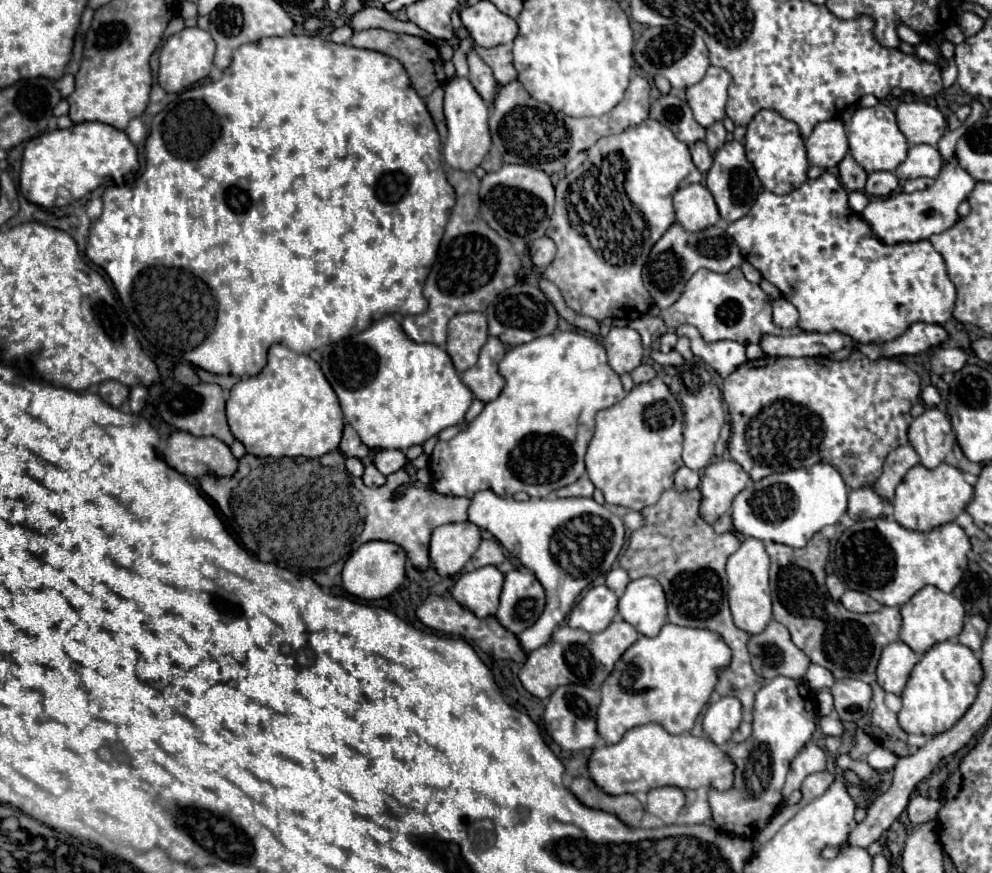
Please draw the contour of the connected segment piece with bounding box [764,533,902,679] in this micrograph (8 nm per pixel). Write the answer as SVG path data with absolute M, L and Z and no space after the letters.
M816 533L802 549L772 541L766 541L764 547L772 561L770 589L774 619L788 627L794 645L802 649L812 663L832 671L836 679L874 673L882 649L898 639L902 623L900 609L882 607L876 613L852 613L840 601L834 601L824 591L824 565L828 561L830 541L822 533Z

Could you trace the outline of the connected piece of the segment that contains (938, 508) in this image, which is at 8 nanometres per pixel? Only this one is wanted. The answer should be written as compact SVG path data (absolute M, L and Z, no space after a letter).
M942 463L936 469L926 469L924 465L916 465L904 475L902 483L896 487L896 497L892 501L894 519L906 529L926 533L954 521L962 513L962 509L966 509L972 497L974 487L964 481L964 475L958 467Z

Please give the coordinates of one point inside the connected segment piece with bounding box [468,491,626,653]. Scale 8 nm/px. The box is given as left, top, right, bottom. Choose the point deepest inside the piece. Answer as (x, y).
(550, 536)

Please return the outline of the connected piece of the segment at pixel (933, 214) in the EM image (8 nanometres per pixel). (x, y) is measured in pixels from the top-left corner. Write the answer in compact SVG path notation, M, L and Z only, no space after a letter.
M952 155L952 159L948 159L944 163L944 167L932 187L910 193L910 195L896 193L896 195L884 197L884 199L870 201L868 207L860 215L870 223L874 235L884 243L892 245L892 243L902 243L902 241L928 239L930 235L950 229L960 219L958 205L964 199L968 199L974 185L976 185L976 179L972 179L972 175L968 175L968 171L964 171L960 167L960 163L956 163L956 155Z

